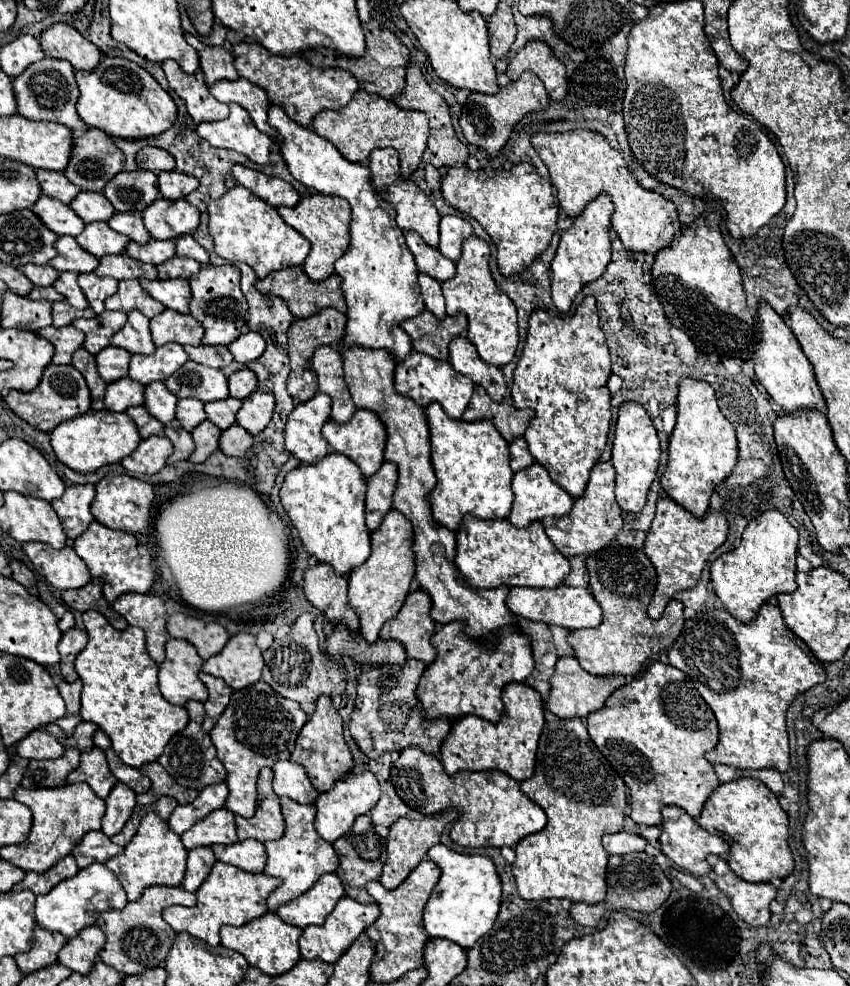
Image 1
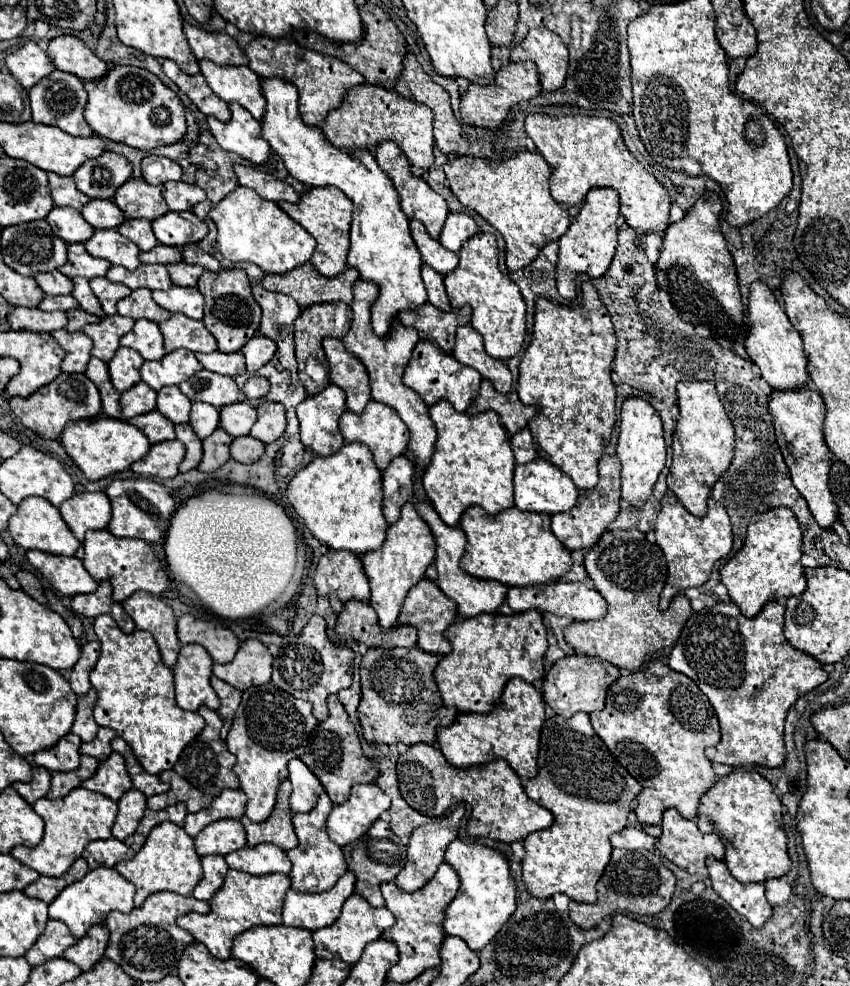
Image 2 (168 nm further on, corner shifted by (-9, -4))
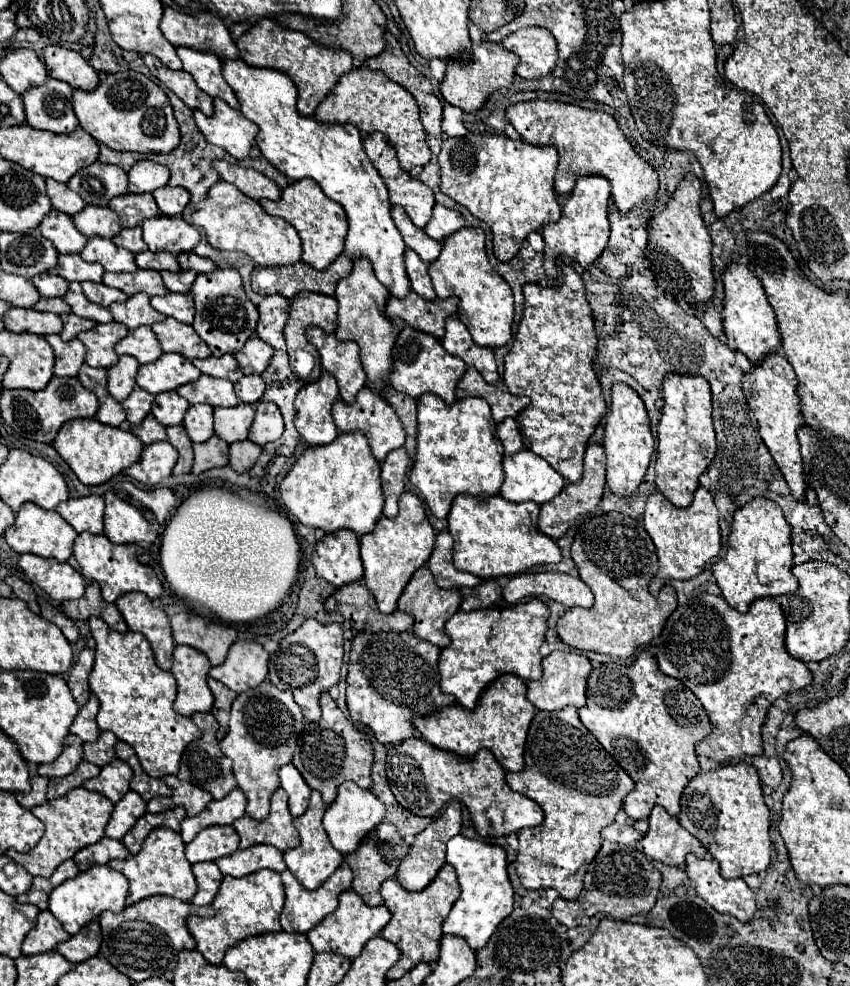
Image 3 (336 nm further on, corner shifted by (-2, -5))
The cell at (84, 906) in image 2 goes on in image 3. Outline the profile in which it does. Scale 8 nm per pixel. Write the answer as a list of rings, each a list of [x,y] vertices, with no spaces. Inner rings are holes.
[[[107,865],[93,867],[93,869],[79,873],[73,879],[61,883],[57,889],[53,889],[53,893],[49,897],[49,911],[61,921],[63,929],[69,935],[75,935],[83,925],[97,919],[99,913],[103,913],[103,911],[121,913],[125,909],[127,889],[129,889],[129,885],[127,885],[125,875],[109,869]]]

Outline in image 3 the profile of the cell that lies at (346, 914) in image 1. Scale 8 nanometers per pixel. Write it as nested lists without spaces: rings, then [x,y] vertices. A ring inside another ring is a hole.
[[[343,891],[339,895],[339,907],[333,911],[333,915],[327,915],[325,921],[321,921],[317,927],[313,927],[307,937],[309,937],[309,943],[313,945],[315,953],[337,953],[337,955],[343,955],[347,959],[355,959],[365,943],[373,937],[379,935],[379,931],[389,923],[391,915],[387,911],[385,905],[379,905],[379,907],[369,907],[363,903],[363,899],[353,891]]]

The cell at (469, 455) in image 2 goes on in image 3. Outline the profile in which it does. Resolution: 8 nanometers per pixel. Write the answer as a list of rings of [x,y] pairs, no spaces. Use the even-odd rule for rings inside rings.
[[[425,393],[417,399],[417,457],[409,475],[411,485],[423,495],[431,513],[437,519],[445,519],[451,503],[457,495],[467,493],[473,497],[491,497],[499,495],[499,487],[503,485],[503,445],[497,439],[497,423],[491,417],[491,409],[485,399],[469,397],[463,401],[455,401],[453,405],[445,405],[445,401],[433,393]]]

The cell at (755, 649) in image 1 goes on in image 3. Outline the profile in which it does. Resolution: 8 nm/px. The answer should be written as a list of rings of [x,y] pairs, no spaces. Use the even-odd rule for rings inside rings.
[[[695,593],[693,599],[685,605],[679,605],[661,633],[659,651],[659,669],[679,679],[687,689],[695,693],[695,697],[703,703],[709,719],[711,719],[711,735],[697,743],[697,755],[705,755],[717,763],[739,761],[741,757],[763,755],[761,727],[765,723],[767,711],[775,699],[787,695],[791,691],[803,689],[813,681],[807,665],[795,657],[791,657],[785,649],[785,617],[775,599],[757,599],[751,603],[747,613],[739,613],[723,597],[715,597],[709,593]]]

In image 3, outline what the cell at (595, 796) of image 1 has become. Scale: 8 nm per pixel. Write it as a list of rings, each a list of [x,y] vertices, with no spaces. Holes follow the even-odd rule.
[[[567,707],[561,711],[537,711],[529,729],[525,747],[525,769],[521,773],[505,775],[511,789],[533,799],[545,813],[545,821],[533,829],[521,829],[517,849],[517,875],[525,889],[555,889],[563,899],[577,899],[583,889],[585,869],[601,847],[601,829],[615,821],[623,805],[623,797],[635,789],[633,779],[617,765],[617,761],[601,747],[601,743],[581,723],[577,709]]]

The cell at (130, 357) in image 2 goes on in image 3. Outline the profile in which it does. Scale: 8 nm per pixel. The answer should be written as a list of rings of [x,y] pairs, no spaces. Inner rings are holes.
[[[121,355],[119,361],[107,369],[107,375],[109,375],[109,393],[117,399],[117,401],[123,401],[129,397],[129,393],[133,391],[135,387],[135,375],[137,375],[137,369],[139,369],[139,363],[135,357],[129,357],[129,355]]]

